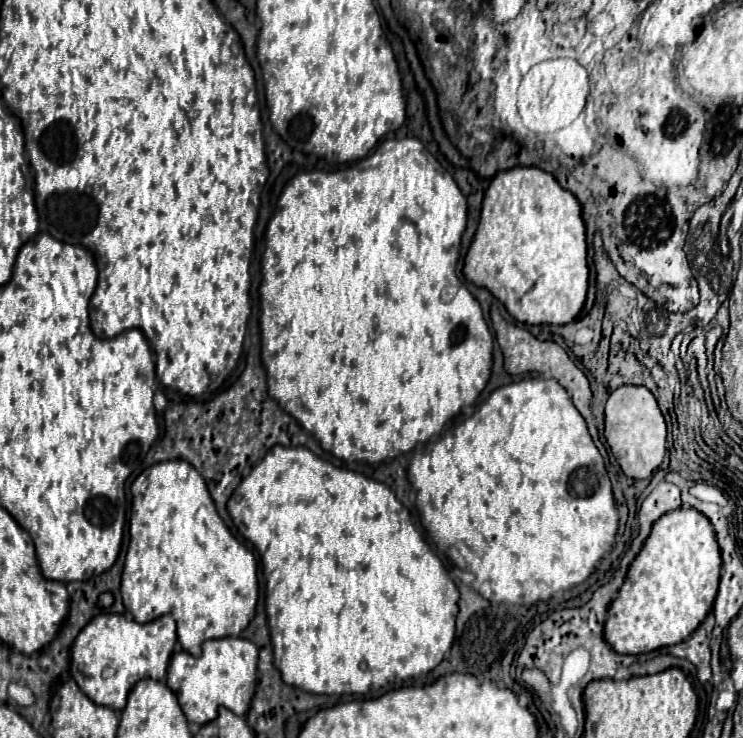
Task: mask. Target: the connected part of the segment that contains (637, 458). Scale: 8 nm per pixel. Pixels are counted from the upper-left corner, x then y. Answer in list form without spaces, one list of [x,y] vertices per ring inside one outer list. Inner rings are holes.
[[[621,386],[609,396],[605,406],[605,438],[629,478],[647,478],[661,466],[667,452],[667,424],[655,396],[645,386]]]

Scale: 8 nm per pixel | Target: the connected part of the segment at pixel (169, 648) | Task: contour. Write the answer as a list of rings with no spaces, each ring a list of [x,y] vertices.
[[[99,614],[79,632],[73,642],[71,676],[95,704],[123,710],[127,704],[127,694],[139,680],[165,678],[175,642],[175,620],[167,614],[147,624],[139,624],[121,614]]]

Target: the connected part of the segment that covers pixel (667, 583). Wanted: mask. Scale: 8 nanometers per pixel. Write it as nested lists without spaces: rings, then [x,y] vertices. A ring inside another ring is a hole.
[[[679,508],[659,518],[645,546],[631,564],[627,578],[621,590],[617,592],[617,598],[609,606],[605,638],[611,644],[611,648],[619,654],[643,654],[687,640],[699,628],[699,622],[703,622],[703,618],[711,612],[719,588],[719,570],[721,548],[715,530],[705,514],[699,514],[699,510],[695,508]]]

